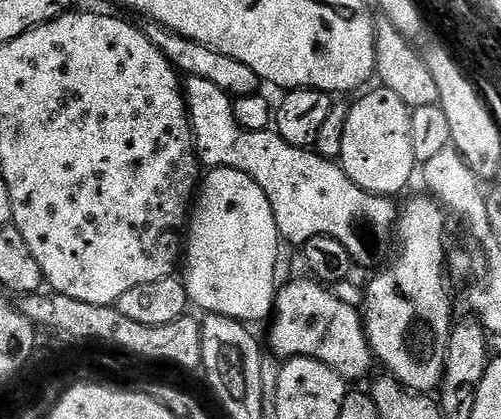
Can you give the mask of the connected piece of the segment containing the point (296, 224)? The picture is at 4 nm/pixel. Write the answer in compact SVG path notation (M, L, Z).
M188 77L183 84L183 95L198 161L209 170L230 168L250 176L259 186L259 190L267 194L267 202L271 202L271 210L275 214L282 241L289 243L290 240L297 246L303 246L316 236L335 238L335 242L343 242L343 246L347 246L347 254L351 254L353 263L357 266L372 262L373 248L387 243L388 240L390 243L399 215L398 205L393 205L394 201L390 197L376 196L374 192L355 186L355 182L351 182L351 178L341 169L340 163L325 159L315 150L291 146L276 131L248 132L246 128L241 128L235 122L231 97L204 78Z

